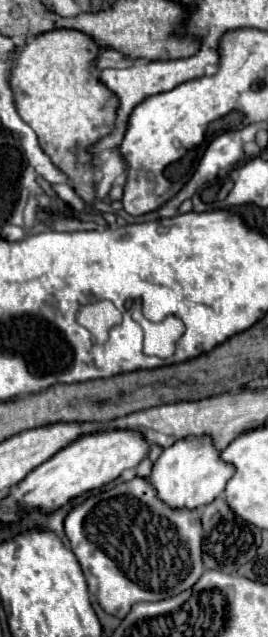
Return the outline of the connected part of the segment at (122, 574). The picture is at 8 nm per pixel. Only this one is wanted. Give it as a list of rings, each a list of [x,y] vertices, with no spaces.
[[[134,477],[88,497],[68,511],[64,531],[82,565],[90,593],[106,613],[120,619],[130,613],[134,603],[174,597],[190,589],[204,573],[198,513],[166,507],[148,477]]]

